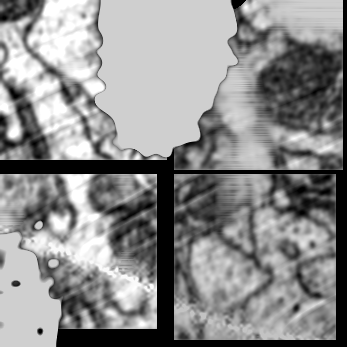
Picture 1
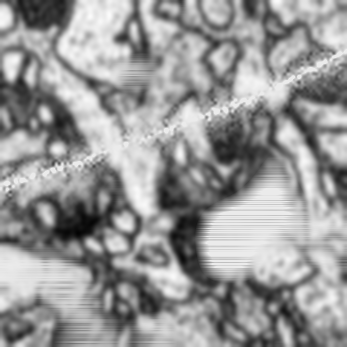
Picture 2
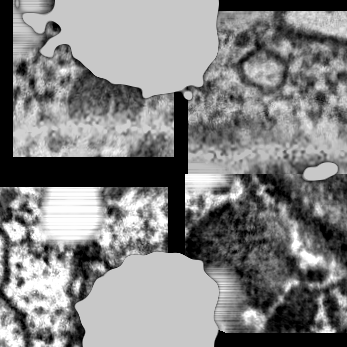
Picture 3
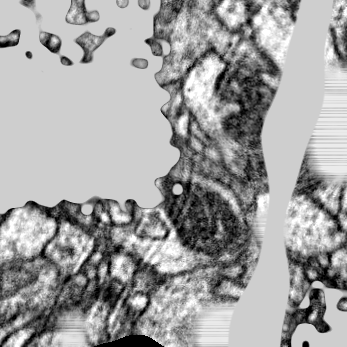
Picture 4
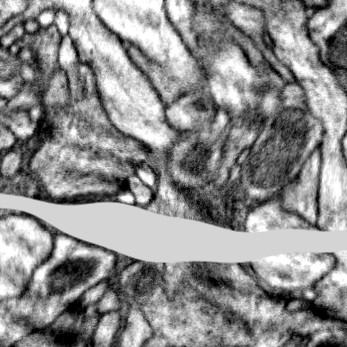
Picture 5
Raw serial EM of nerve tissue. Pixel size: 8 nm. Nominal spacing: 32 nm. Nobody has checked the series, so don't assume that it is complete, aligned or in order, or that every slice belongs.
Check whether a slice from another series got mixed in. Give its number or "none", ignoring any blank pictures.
3

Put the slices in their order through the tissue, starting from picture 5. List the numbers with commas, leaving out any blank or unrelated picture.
5, 1, 2, 4

